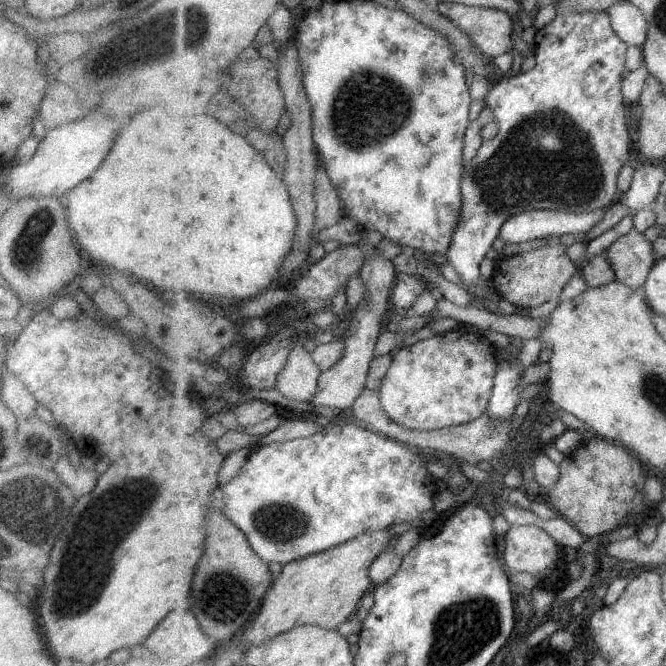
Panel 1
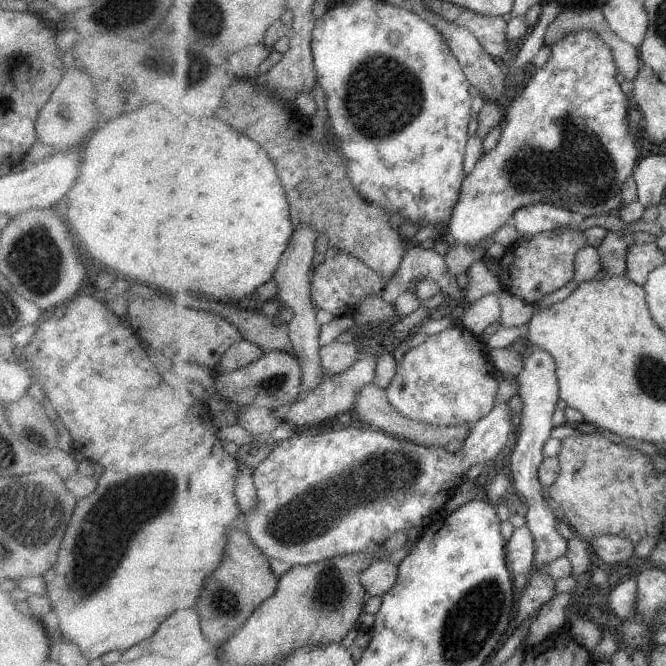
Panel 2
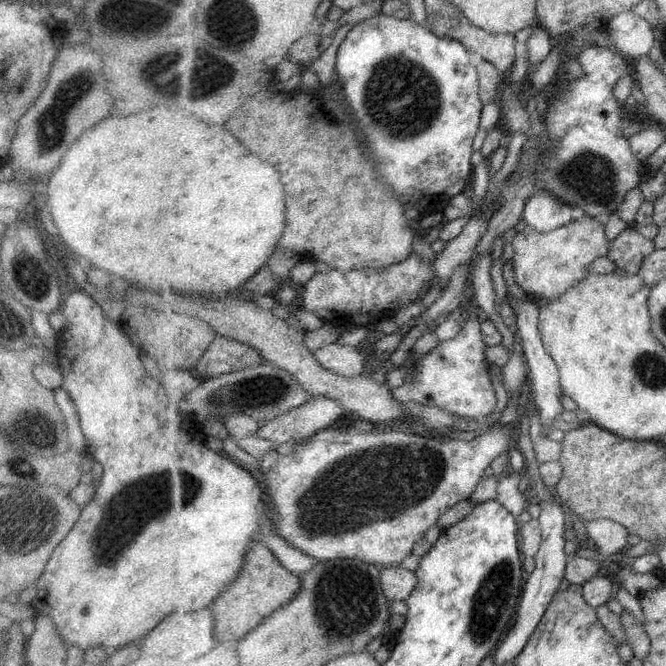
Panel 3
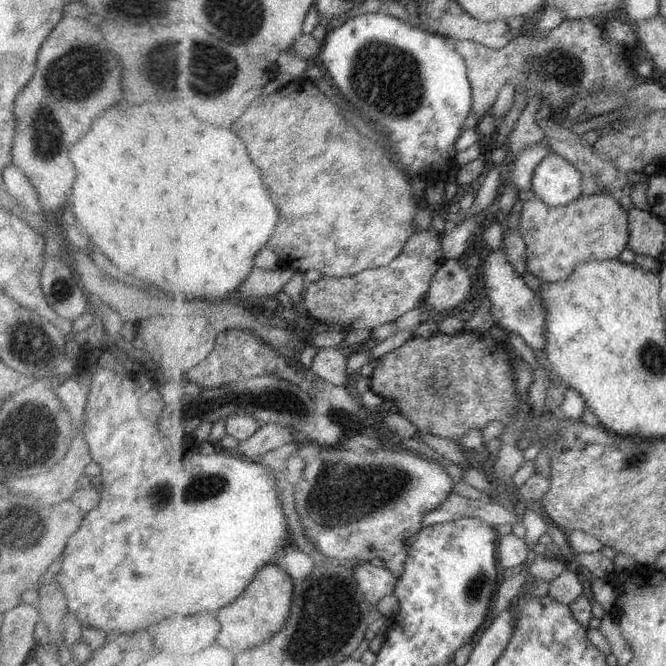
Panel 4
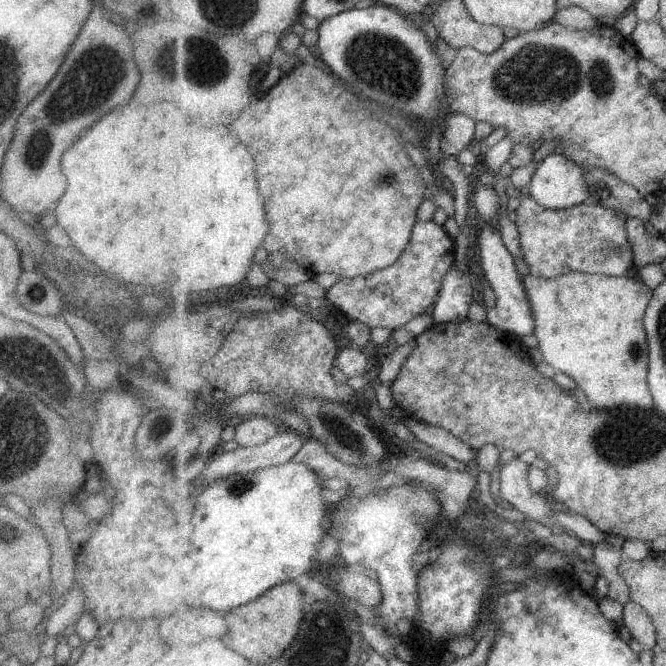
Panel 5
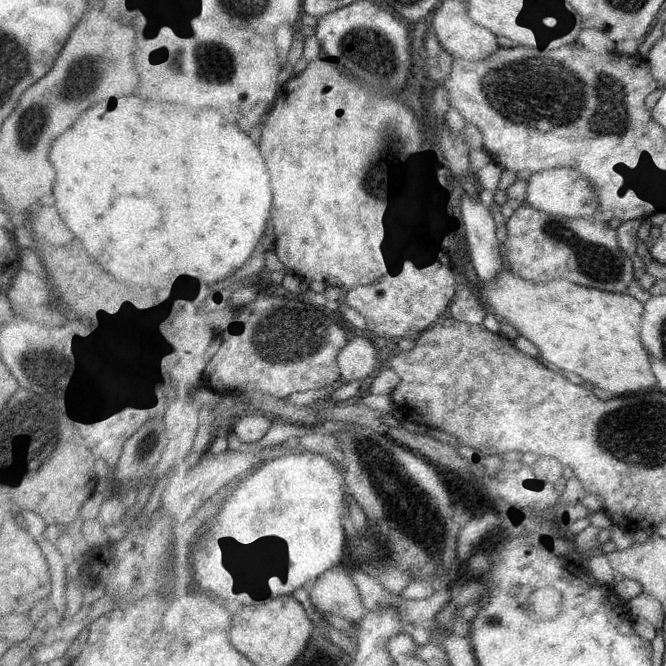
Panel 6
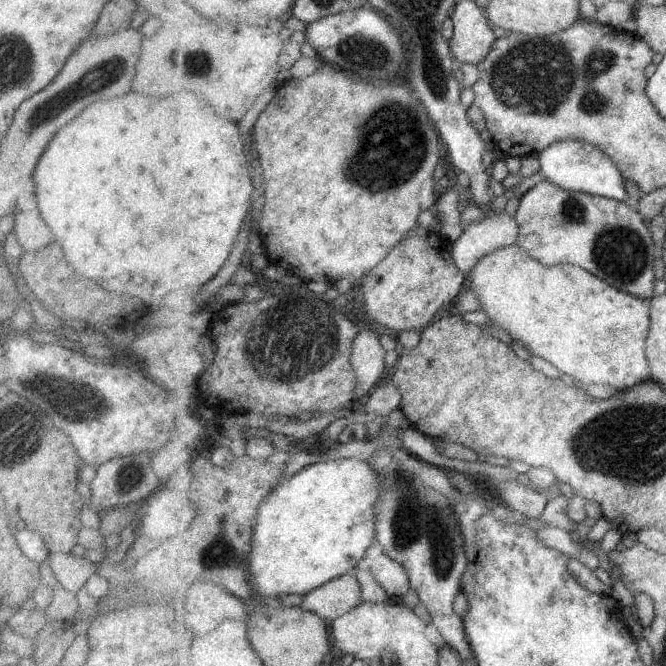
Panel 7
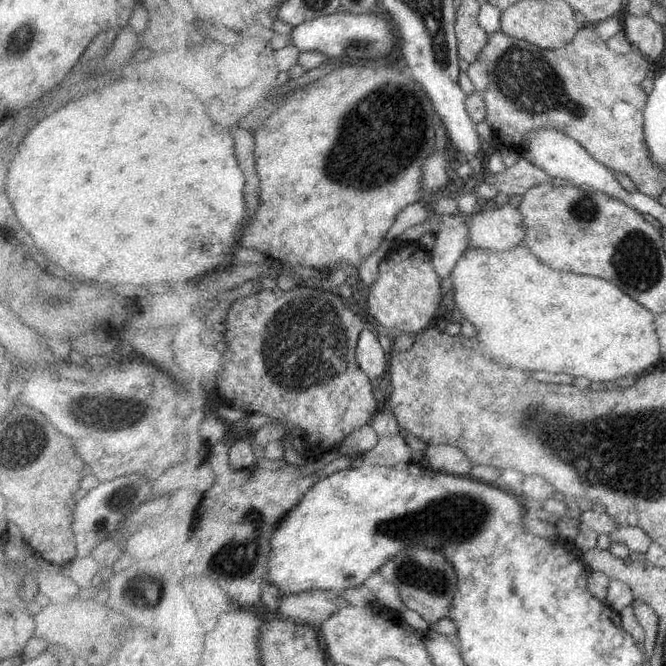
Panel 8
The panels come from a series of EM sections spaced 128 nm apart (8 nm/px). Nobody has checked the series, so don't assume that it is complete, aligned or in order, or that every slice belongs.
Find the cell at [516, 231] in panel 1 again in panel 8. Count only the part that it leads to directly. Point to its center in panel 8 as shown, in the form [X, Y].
[565, 158]

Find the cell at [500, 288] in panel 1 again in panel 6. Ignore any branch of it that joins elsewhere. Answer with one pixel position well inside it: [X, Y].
[585, 251]

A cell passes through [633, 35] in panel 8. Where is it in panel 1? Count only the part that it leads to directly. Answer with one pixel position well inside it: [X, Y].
[663, 125]

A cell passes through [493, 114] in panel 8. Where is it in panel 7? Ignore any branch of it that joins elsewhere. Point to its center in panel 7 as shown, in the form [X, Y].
[589, 84]

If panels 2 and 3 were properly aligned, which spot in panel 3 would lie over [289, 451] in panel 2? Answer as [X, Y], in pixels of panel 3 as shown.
[278, 452]

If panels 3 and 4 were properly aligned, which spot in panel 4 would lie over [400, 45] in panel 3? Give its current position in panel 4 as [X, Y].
[382, 35]

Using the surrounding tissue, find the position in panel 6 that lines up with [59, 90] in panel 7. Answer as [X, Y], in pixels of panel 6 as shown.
[54, 84]

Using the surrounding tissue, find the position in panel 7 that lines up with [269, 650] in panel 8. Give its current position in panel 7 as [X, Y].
[285, 644]

